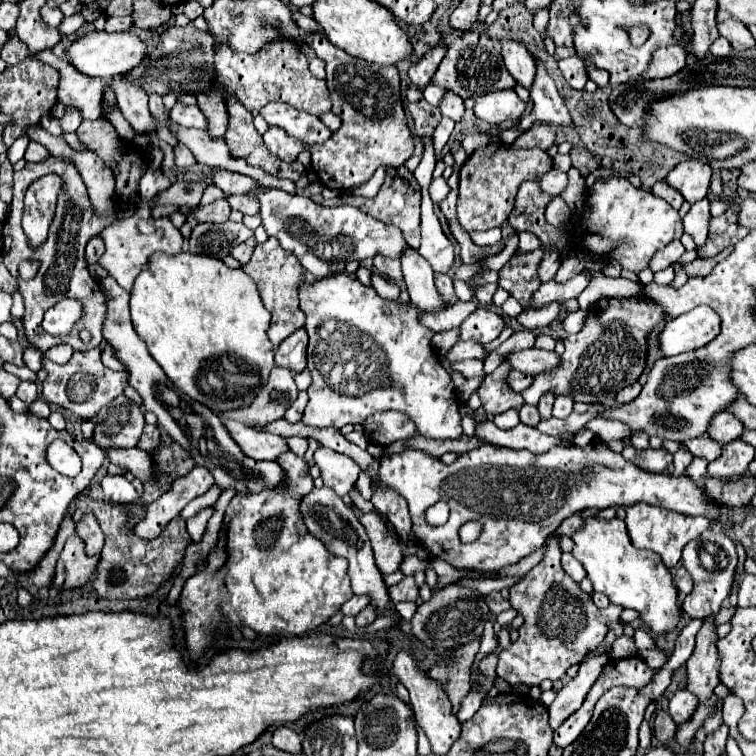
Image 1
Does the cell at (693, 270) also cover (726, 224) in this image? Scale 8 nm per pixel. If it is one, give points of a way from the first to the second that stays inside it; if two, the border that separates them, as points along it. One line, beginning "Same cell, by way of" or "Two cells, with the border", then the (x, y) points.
Two cells, with the border (698, 259), (717, 256), (720, 252), (723, 252), (728, 246), (734, 245)

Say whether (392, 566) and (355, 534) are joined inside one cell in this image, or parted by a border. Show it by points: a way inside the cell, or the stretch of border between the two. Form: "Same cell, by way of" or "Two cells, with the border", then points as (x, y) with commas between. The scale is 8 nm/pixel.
Two cells, with the border (358, 512), (361, 525), (366, 529), (366, 532), (368, 533), (368, 538), (371, 544), (371, 549), (374, 555), (376, 566), (383, 575)

